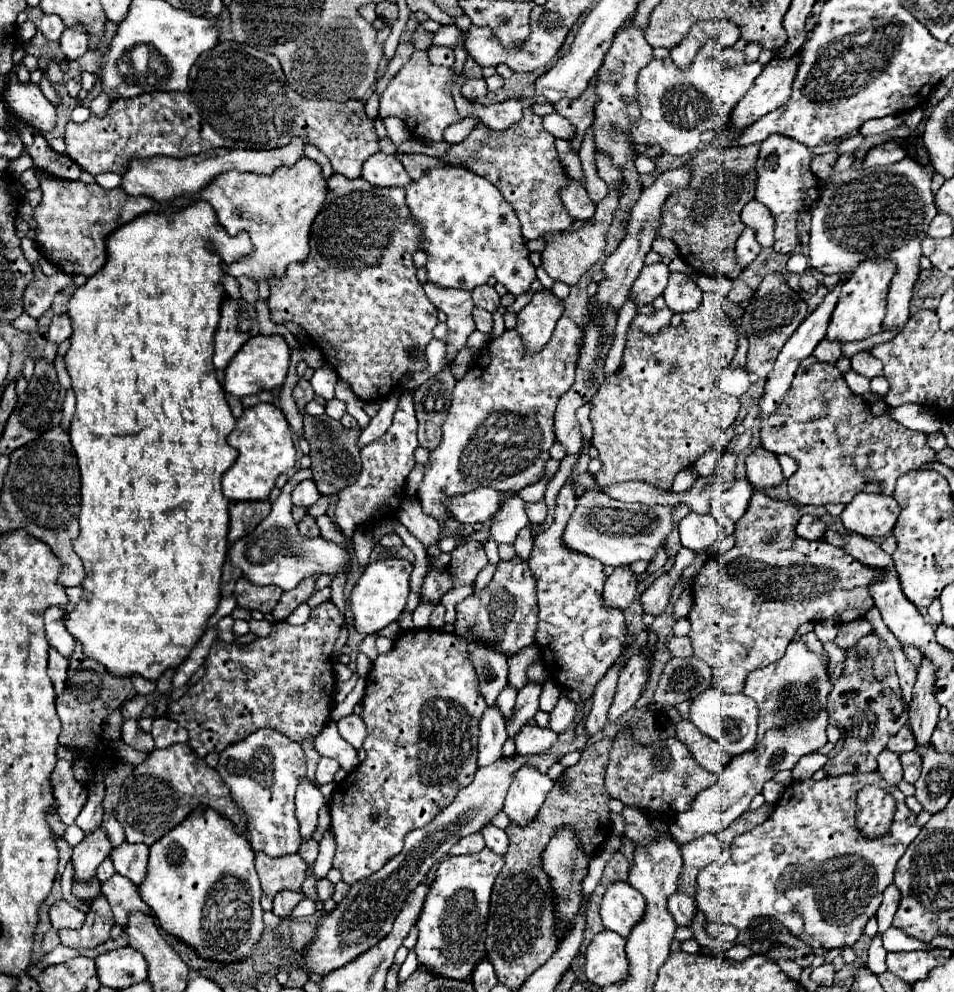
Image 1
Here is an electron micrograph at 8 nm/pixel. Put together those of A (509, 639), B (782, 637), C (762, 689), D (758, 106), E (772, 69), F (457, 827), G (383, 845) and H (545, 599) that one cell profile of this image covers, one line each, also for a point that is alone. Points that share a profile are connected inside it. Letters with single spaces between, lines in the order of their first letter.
A
B
C
D E
F
G
H

